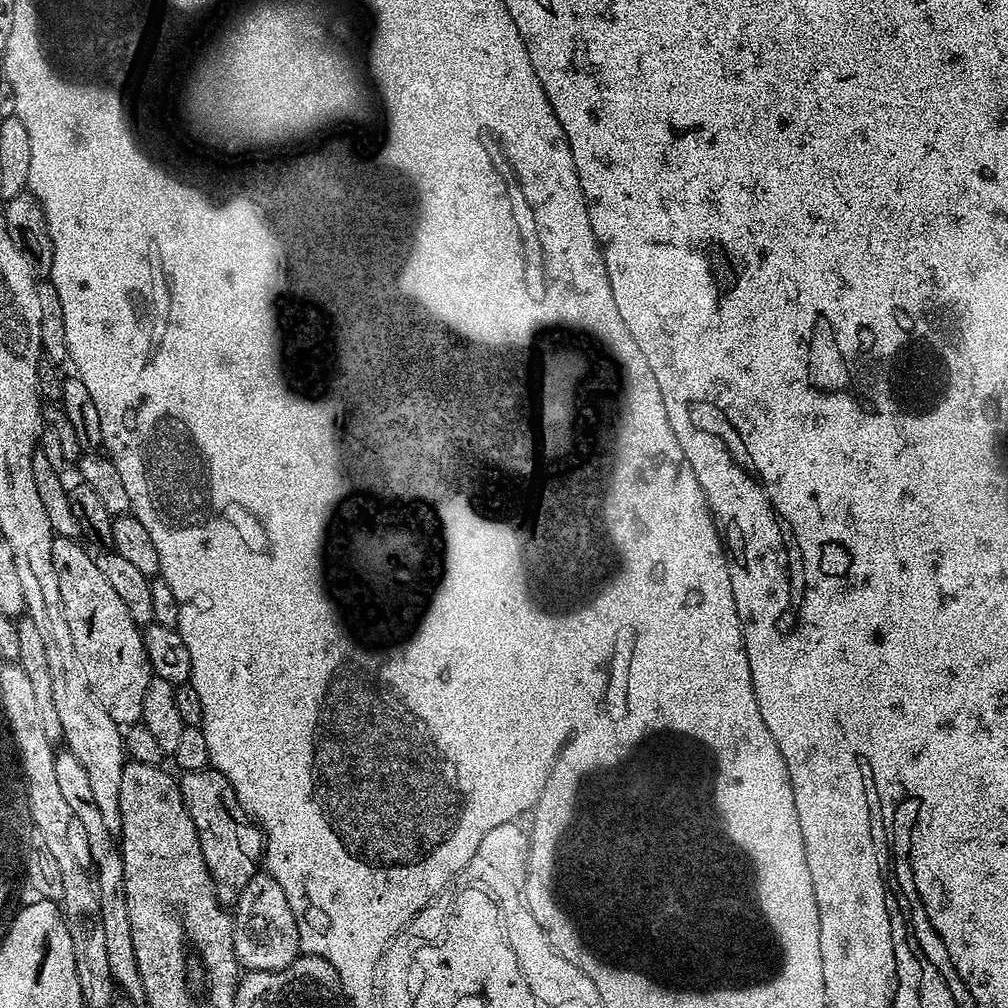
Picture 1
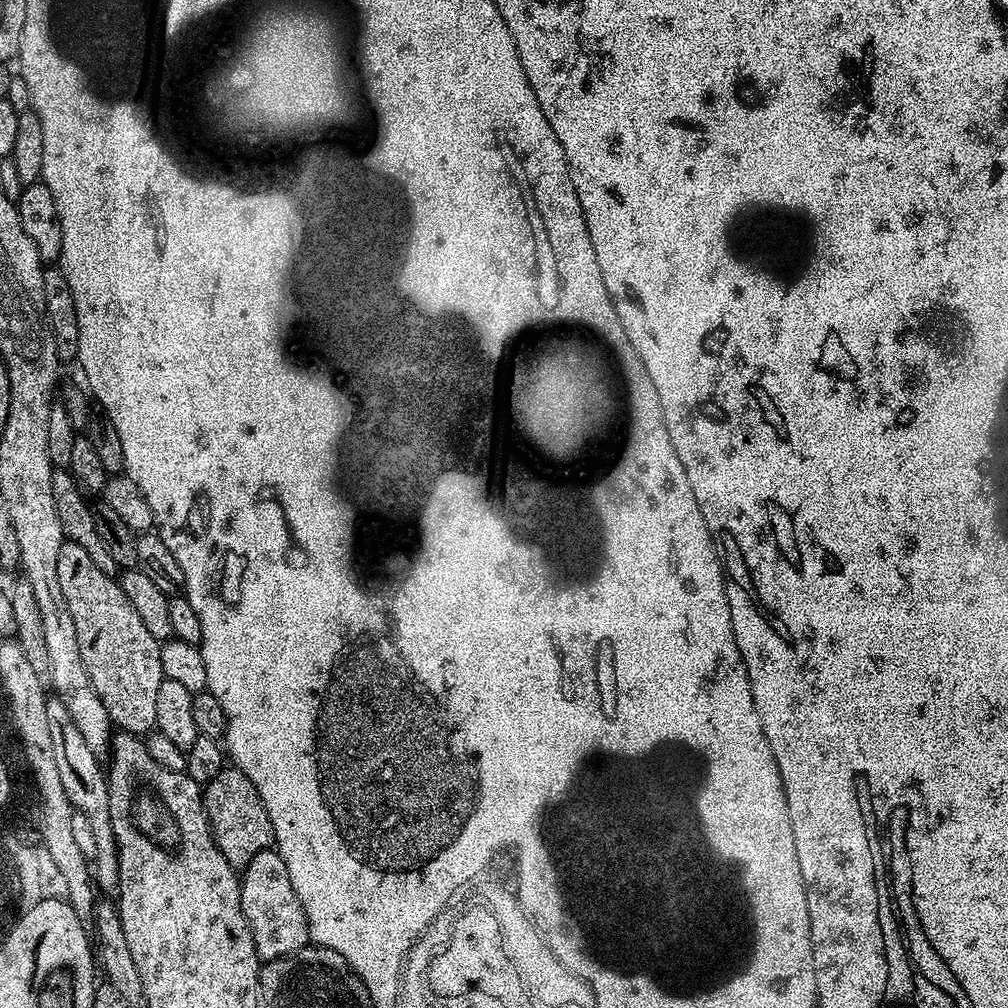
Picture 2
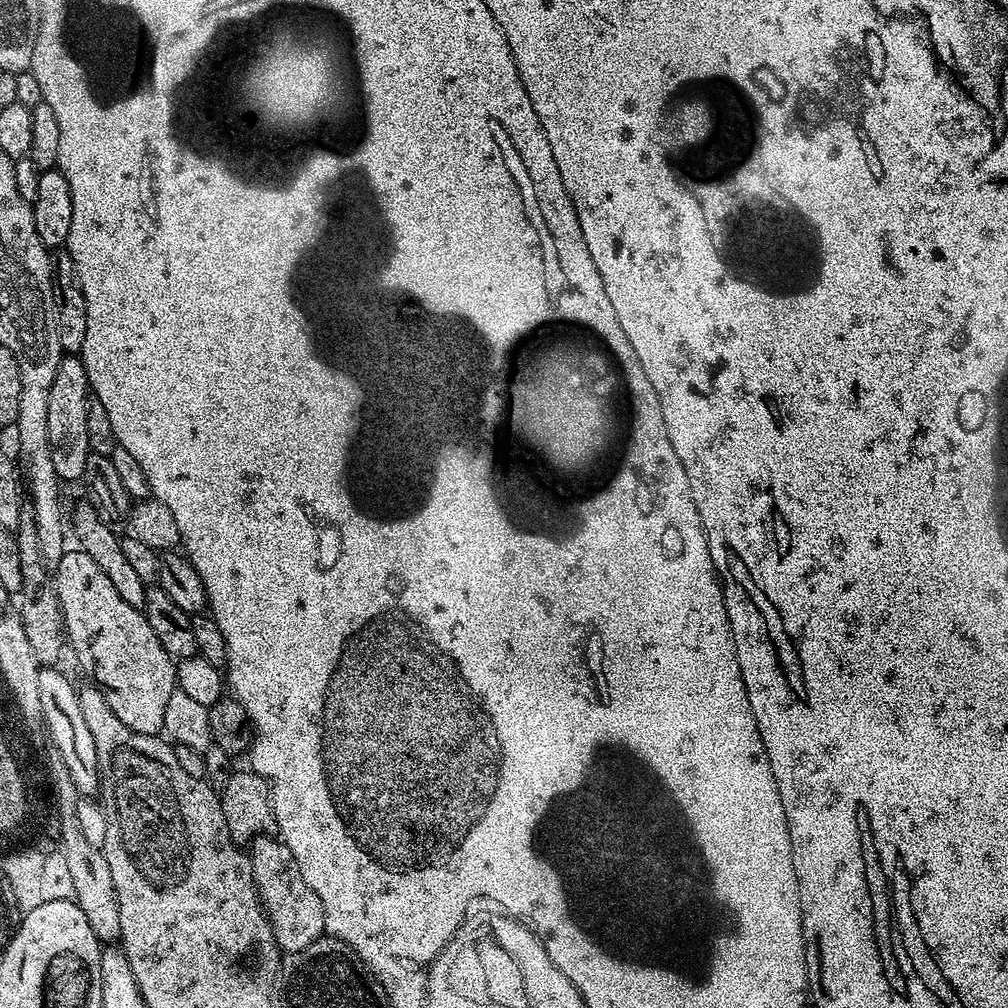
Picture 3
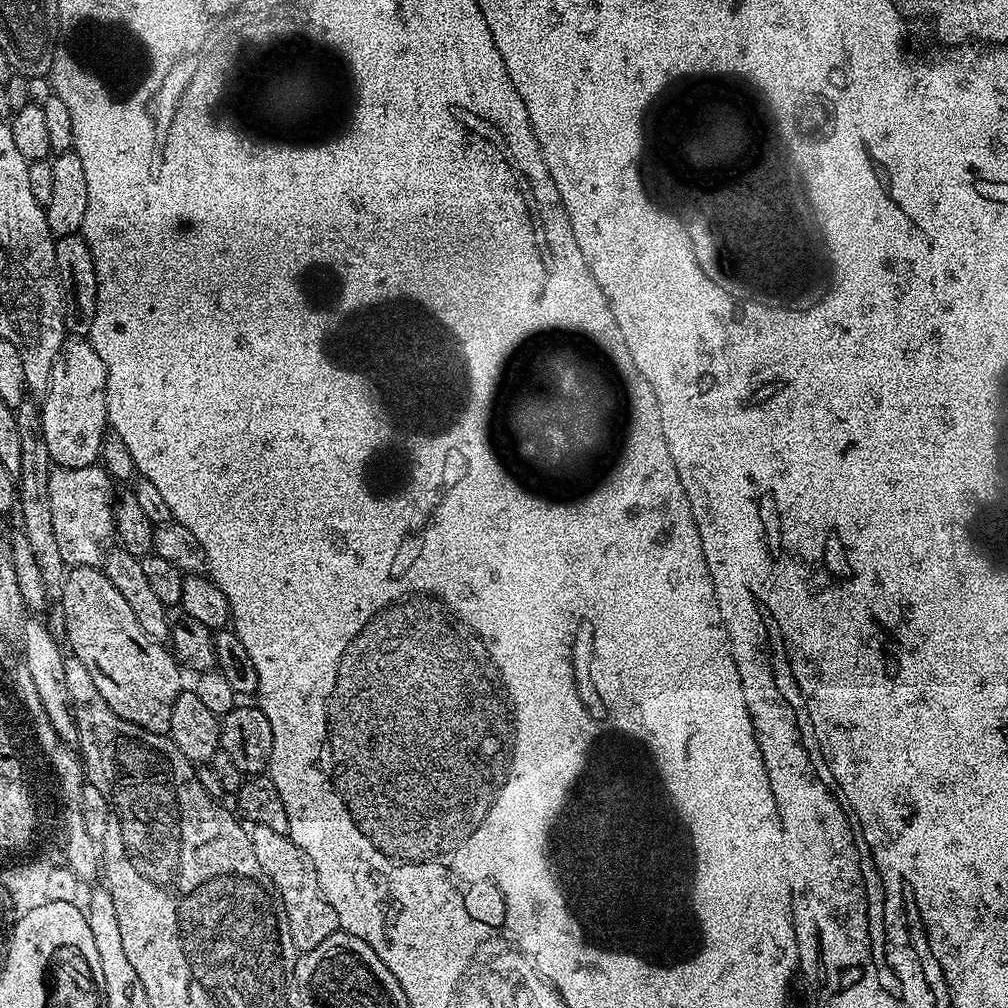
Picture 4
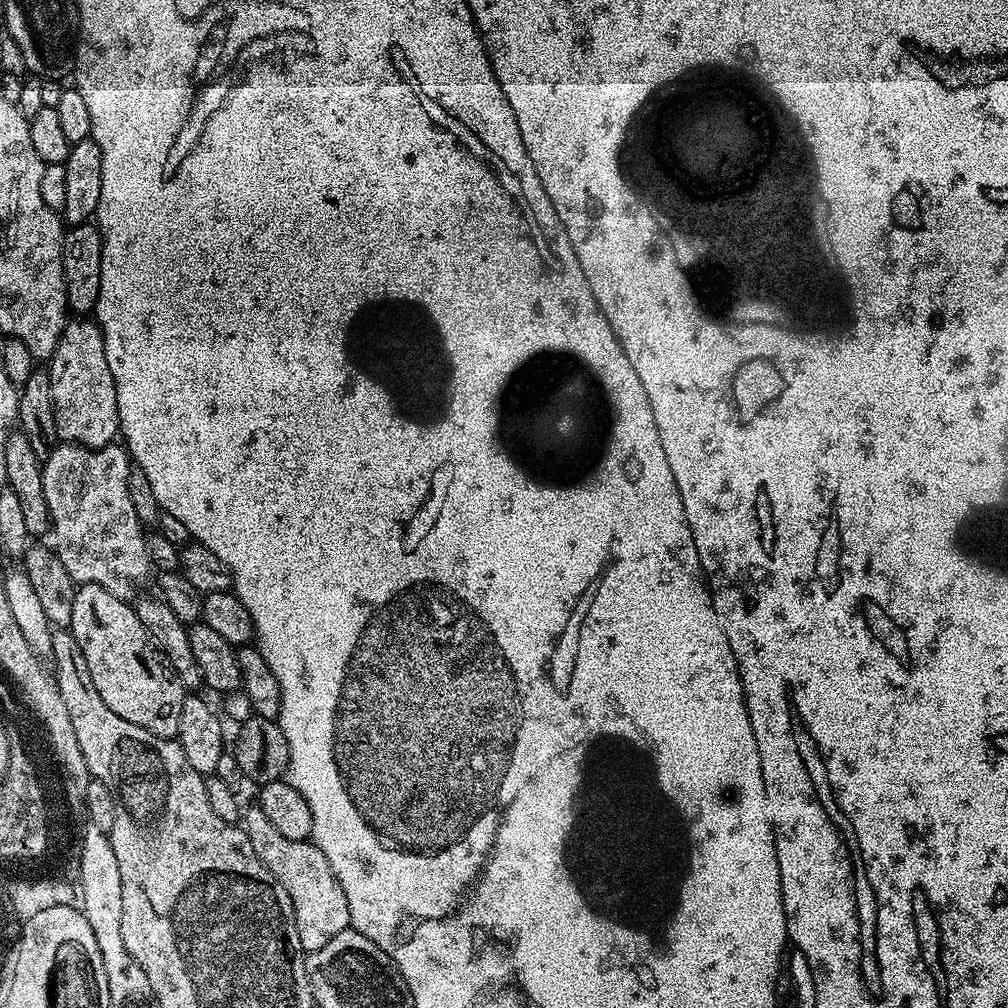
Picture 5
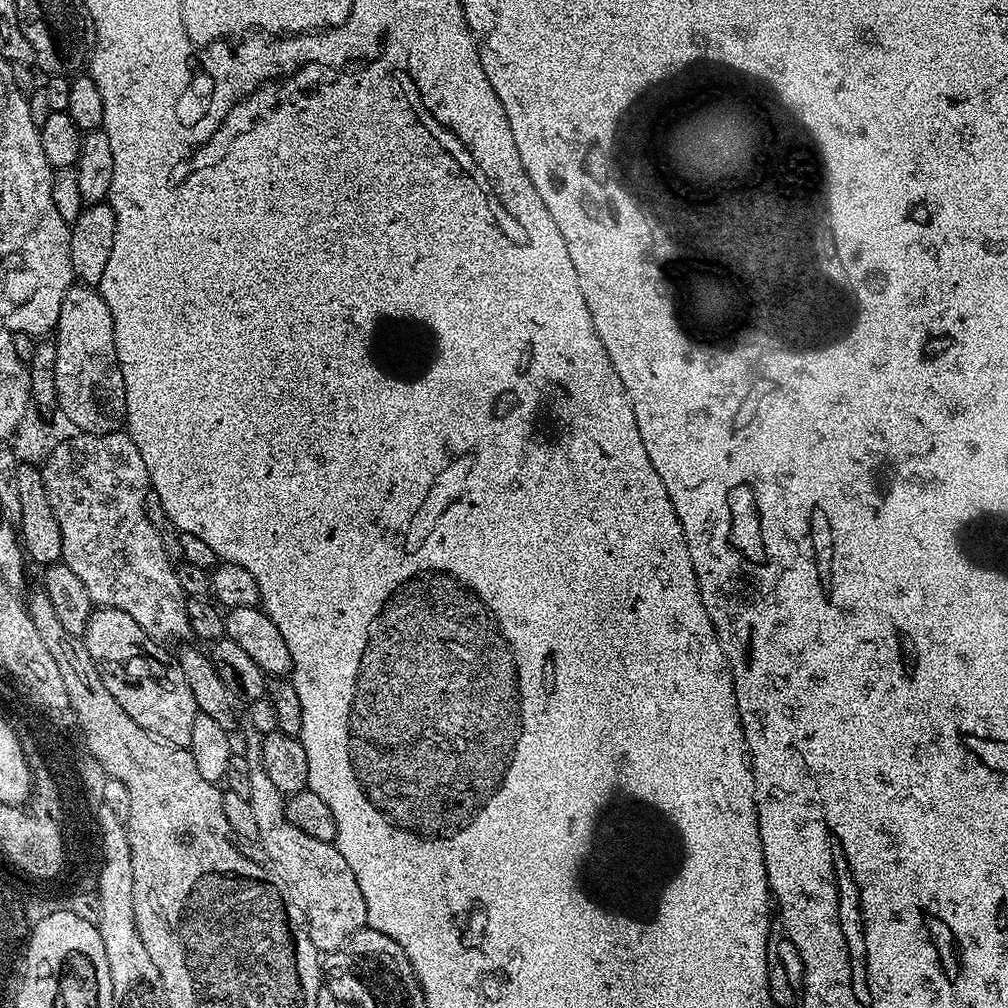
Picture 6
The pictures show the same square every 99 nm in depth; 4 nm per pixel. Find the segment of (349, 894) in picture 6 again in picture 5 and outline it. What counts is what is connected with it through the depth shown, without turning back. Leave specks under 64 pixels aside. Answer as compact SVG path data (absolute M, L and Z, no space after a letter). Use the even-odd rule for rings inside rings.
M259 806L245 807L242 820L254 846L254 854L258 854L270 874L278 878L282 890L290 894L294 922L298 926L298 942L302 942L305 953L322 950L334 934L342 934L350 927L350 906L346 902L346 894L342 894L342 886L334 870L330 870L330 862L326 862L326 854L322 854L322 850L308 840L282 838Z

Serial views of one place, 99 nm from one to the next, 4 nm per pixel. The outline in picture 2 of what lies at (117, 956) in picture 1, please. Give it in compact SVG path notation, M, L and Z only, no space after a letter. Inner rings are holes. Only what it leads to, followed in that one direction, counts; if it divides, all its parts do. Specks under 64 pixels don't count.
M55 694L49 695L46 702L46 722L50 722L50 739L54 745L54 759L58 766L58 774L62 777L62 790L66 790L66 798L70 798L73 809L86 814L86 818L90 818L90 827L94 830L95 887L101 893L104 891L104 894L119 893L120 875L118 874L118 854L116 853L114 828L110 826L108 777L102 767L101 757L96 756L90 750L90 746L86 746L86 738L82 738L78 726L74 726L74 718L70 718L70 710L66 710L65 704Z

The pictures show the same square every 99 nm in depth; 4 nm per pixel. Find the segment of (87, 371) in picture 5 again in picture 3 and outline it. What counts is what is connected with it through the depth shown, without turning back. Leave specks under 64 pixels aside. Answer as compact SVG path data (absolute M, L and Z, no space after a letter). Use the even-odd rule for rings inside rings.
M76 354L61 355L58 362L58 374L54 374L54 383L50 386L50 402L46 413L50 433L50 458L54 461L54 470L61 481L76 480L85 475L86 462L90 446L90 434L86 431L90 389L84 361Z

